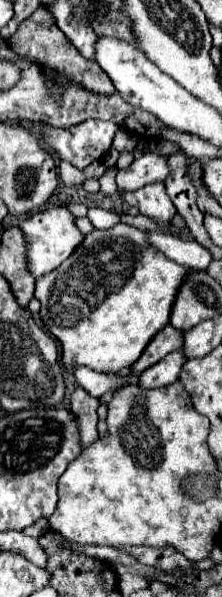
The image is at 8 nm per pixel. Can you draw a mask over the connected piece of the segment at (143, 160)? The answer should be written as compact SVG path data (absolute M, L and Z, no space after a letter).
M148 153L148 155L136 157L128 169L118 171L116 185L118 185L120 193L134 191L134 189L140 189L148 183L164 181L168 177L168 173L170 173L170 169L166 165L166 157L156 155L156 153Z

